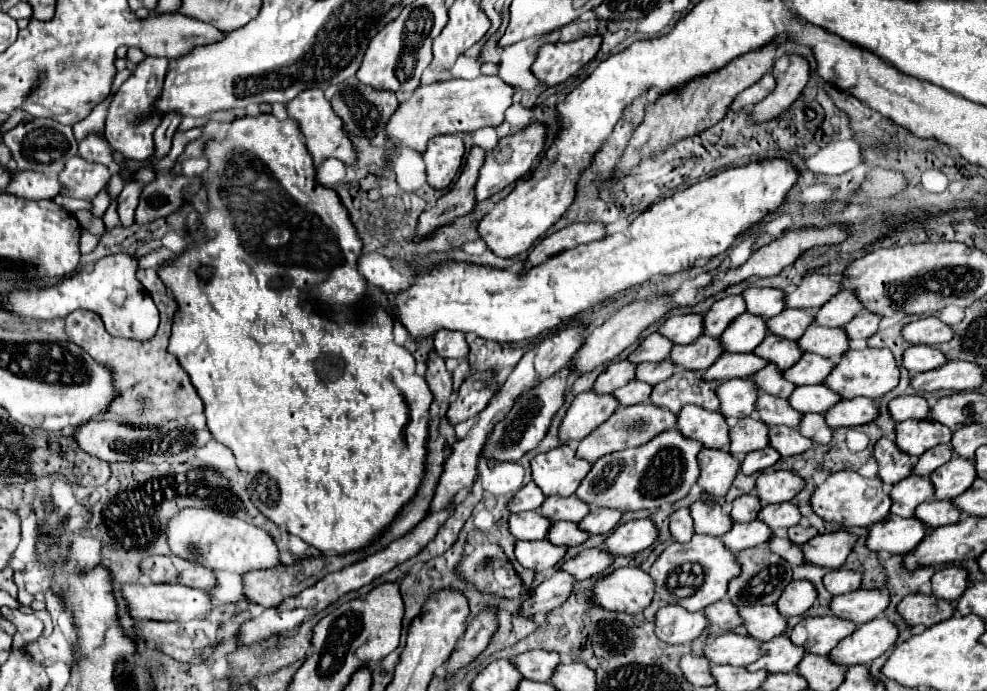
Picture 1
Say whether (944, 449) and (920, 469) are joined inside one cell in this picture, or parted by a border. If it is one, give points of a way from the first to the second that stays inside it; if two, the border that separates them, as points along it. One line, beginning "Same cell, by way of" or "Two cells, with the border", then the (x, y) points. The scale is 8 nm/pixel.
Same cell, by way of (940, 456)

